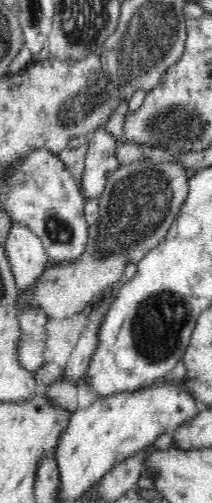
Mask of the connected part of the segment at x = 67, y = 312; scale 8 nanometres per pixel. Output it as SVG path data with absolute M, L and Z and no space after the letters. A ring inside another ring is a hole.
M143 160L142 162L133 162L130 164L124 164L119 166L111 175L107 178L107 185L103 190L103 193L99 197L99 215L96 222L89 226L89 241L87 243L86 250L83 255L80 255L76 260L70 263L64 263L58 265L58 267L47 267L44 268L40 275L36 277L34 283L29 288L25 288L23 292L18 294L16 299L16 309L19 313L25 313L27 309L37 309L44 311L44 314L49 320L51 319L64 319L69 318L74 313L87 312L90 309L91 304L96 301L99 293L107 294L113 287L117 286L117 283L121 281L124 269L128 263L135 264L151 249L157 247L159 242L167 235L171 224L175 221L177 214L181 211L183 203L186 202L188 194L190 193L190 178L185 172L186 168L175 162L160 162L152 165L150 161Z

